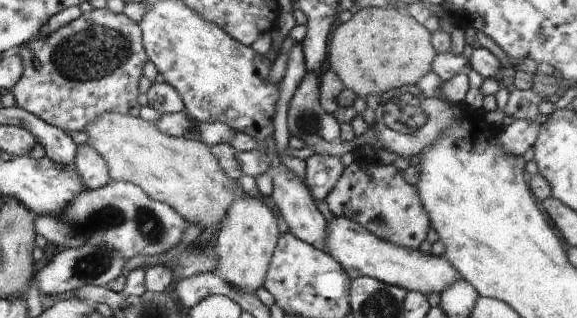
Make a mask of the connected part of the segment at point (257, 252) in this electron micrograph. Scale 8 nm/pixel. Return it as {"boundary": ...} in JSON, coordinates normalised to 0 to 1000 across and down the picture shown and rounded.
{"boundary":[[[426,613],[419,629],[404,635],[393,660],[392,682],[381,701],[376,764],[371,774],[376,821],[367,855],[407,912],[442,925],[456,896],[485,742],[478,692],[477,670],[456,635],[456,626]]]}

